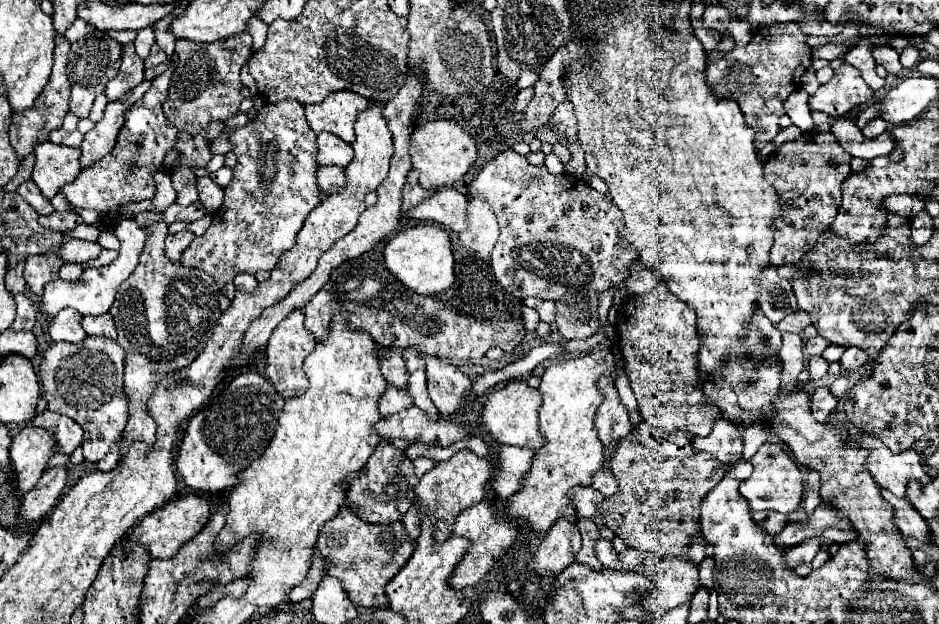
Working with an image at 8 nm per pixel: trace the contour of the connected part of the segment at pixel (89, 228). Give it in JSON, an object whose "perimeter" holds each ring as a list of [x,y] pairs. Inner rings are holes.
{"perimeter":[[[80,224],[75,229],[67,231],[63,234],[62,245],[70,238],[78,238],[88,241],[96,241],[100,235],[100,230],[96,226]]]}

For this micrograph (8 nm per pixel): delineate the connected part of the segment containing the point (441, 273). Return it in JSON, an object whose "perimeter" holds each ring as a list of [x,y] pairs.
{"perimeter":[[[421,224],[407,228],[399,234],[395,234],[383,248],[385,266],[393,272],[393,276],[409,290],[417,294],[439,294],[443,290],[449,290],[453,286],[455,274],[453,274],[453,252],[451,252],[451,240],[445,228],[437,224]]]}

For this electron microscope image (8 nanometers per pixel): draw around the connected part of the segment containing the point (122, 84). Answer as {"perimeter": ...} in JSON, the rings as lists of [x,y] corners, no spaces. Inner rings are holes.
{"perimeter":[[[133,44],[123,46],[123,60],[121,60],[119,74],[107,82],[105,94],[109,100],[119,100],[125,92],[135,88],[143,80],[143,62],[135,56]]]}

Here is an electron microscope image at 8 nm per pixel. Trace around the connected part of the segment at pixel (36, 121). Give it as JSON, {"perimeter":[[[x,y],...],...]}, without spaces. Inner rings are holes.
{"perimeter":[[[55,36],[57,46],[55,46],[55,64],[53,64],[53,72],[51,72],[51,80],[47,82],[47,86],[43,88],[43,92],[39,94],[39,98],[35,100],[35,104],[23,112],[13,110],[11,118],[13,124],[9,128],[9,140],[15,148],[15,152],[25,158],[27,154],[31,154],[33,146],[39,142],[47,140],[47,134],[55,128],[61,128],[65,114],[69,112],[69,94],[71,94],[71,82],[67,78],[67,54],[69,54],[69,42],[65,36]]]}

